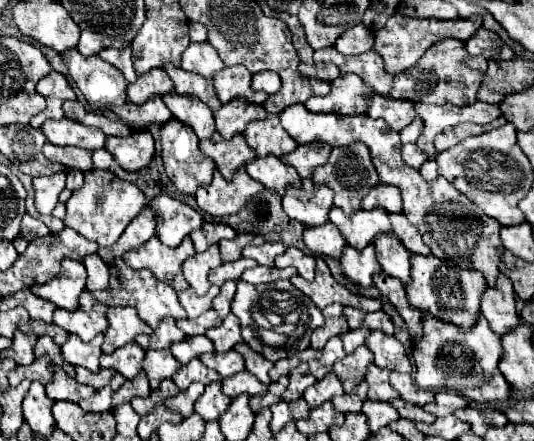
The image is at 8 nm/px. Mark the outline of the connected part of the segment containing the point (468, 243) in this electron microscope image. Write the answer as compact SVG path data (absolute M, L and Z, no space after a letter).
M294 105L284 109L284 113L280 113L280 119L288 135L300 145L322 141L332 147L344 147L344 145L352 145L352 141L356 139L364 141L370 149L380 181L388 185L396 185L400 189L404 201L404 215L420 231L432 255L440 259L448 259L464 269L478 269L488 285L496 285L496 277L500 273L498 271L500 253L504 251L504 245L498 235L500 223L488 217L486 213L476 211L476 205L472 205L472 201L468 201L460 191L456 191L444 177L436 177L434 181L424 181L418 169L408 167L402 161L402 143L398 133L388 129L388 125L384 125L382 119L372 119L366 115L344 117L336 113L310 113L304 105Z

